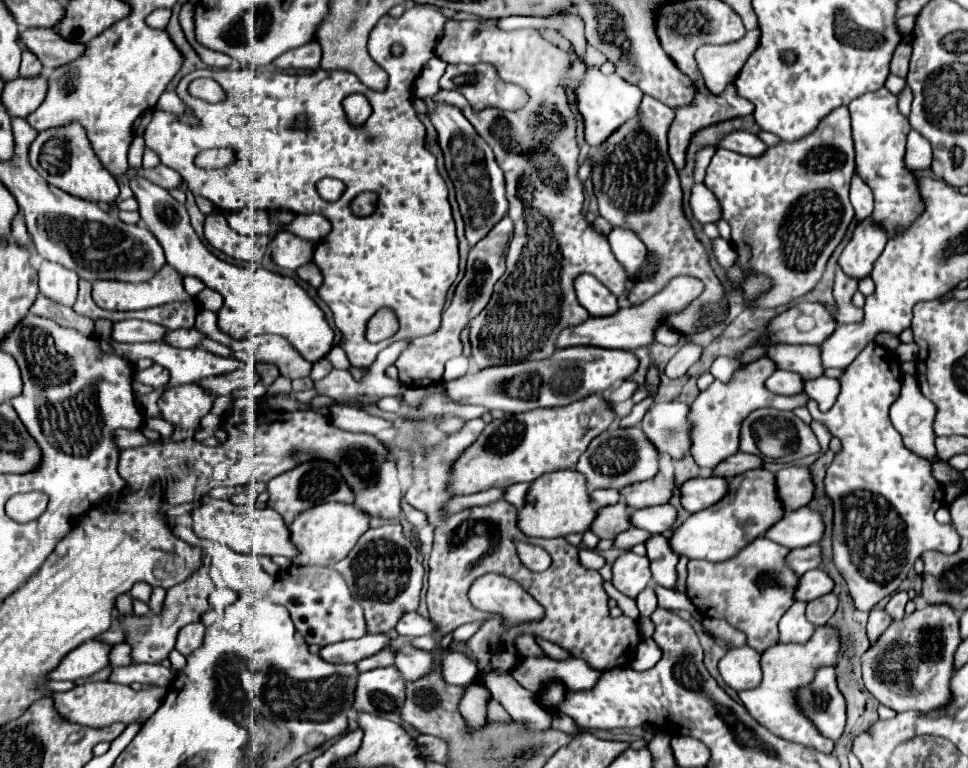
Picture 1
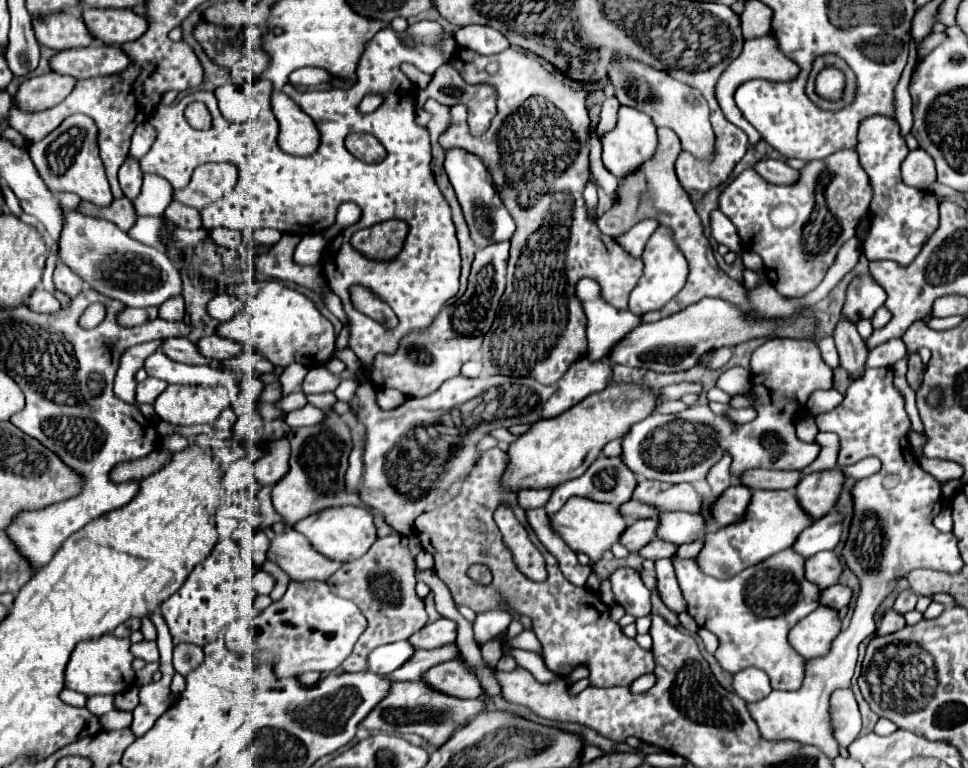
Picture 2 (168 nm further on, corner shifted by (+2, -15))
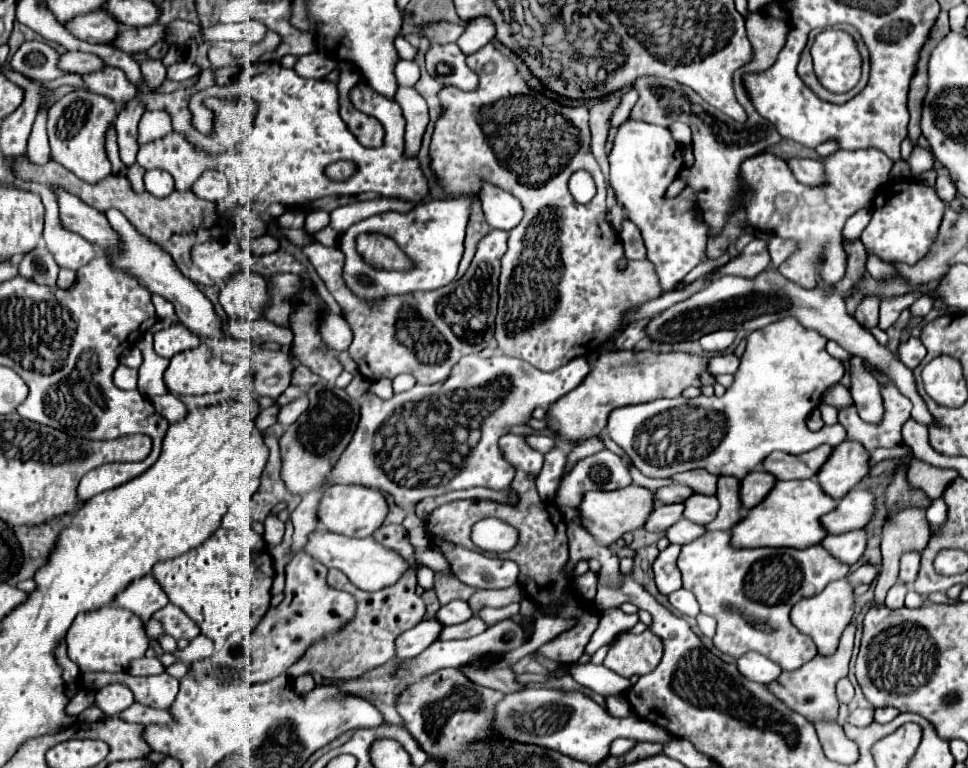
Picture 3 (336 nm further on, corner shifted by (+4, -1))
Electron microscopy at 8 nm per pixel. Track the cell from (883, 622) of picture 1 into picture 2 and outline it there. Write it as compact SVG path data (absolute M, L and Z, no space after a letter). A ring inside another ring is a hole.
M891 609L891 611L885 613L885 617L883 617L879 629L875 631L875 635L889 635L889 633L893 633L893 631L903 629L903 625L905 625L905 619Z

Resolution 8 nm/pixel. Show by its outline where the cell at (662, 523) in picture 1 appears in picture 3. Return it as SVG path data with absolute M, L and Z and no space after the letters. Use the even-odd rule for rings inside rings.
M697 493L695 497L689 497L689 501L685 501L685 519L693 523L707 525L709 521L713 521L717 511L719 511L717 497L707 497Z

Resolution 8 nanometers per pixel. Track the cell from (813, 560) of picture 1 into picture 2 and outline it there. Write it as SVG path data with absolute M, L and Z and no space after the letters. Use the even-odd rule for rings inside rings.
M821 551L805 561L805 577L809 583L821 589L831 587L837 583L843 567L845 565L835 551Z

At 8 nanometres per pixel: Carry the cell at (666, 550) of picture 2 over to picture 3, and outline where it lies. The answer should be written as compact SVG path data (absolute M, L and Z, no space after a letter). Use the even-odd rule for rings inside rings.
M689 519L667 529L671 543L683 545L677 559L677 567L683 575L683 587L697 597L701 613L717 619L717 633L713 643L719 651L731 657L741 657L747 651L759 651L765 657L777 661L783 671L799 669L807 663L817 649L813 639L801 635L791 623L791 607L803 599L821 593L831 581L843 579L851 573L851 567L835 559L821 545L809 549L777 549L777 547L755 547L737 549L731 545L731 531L709 531L705 525L697 525ZM703 535L703 537L701 537ZM693 541L693 543L691 543ZM723 603L735 605L743 615L753 615L773 625L775 633L761 633L753 629L739 613L723 609Z

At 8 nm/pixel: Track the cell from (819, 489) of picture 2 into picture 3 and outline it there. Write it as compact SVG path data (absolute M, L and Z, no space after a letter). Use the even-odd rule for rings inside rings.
M843 441L817 473L817 481L825 493L839 501L869 473L869 459L871 455L861 443Z

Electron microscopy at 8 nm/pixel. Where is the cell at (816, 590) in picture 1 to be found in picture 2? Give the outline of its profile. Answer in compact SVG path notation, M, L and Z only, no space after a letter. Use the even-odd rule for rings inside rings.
M831 585L831 587L819 591L819 605L831 607L837 611L841 607L847 607L849 599L851 599L851 589L845 585Z

